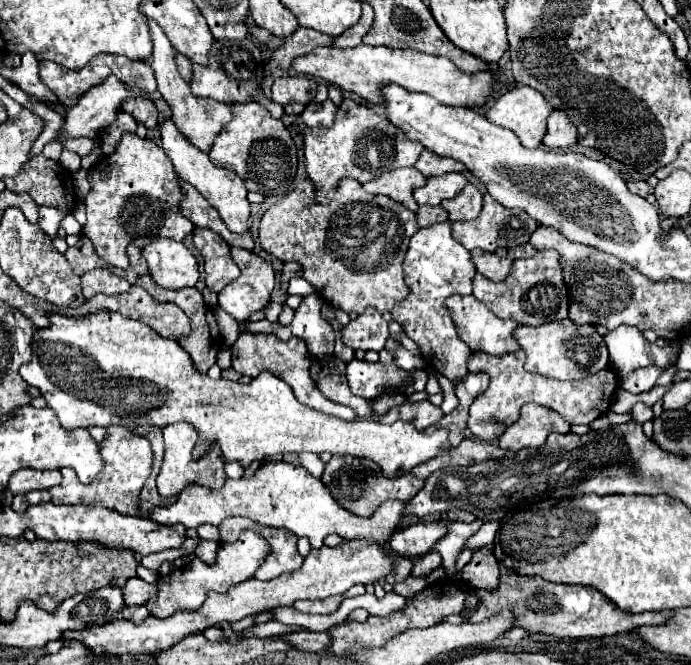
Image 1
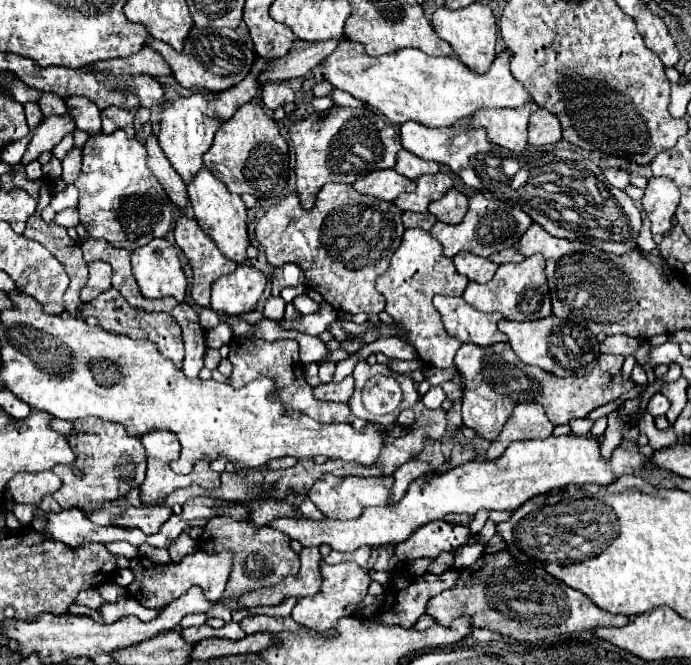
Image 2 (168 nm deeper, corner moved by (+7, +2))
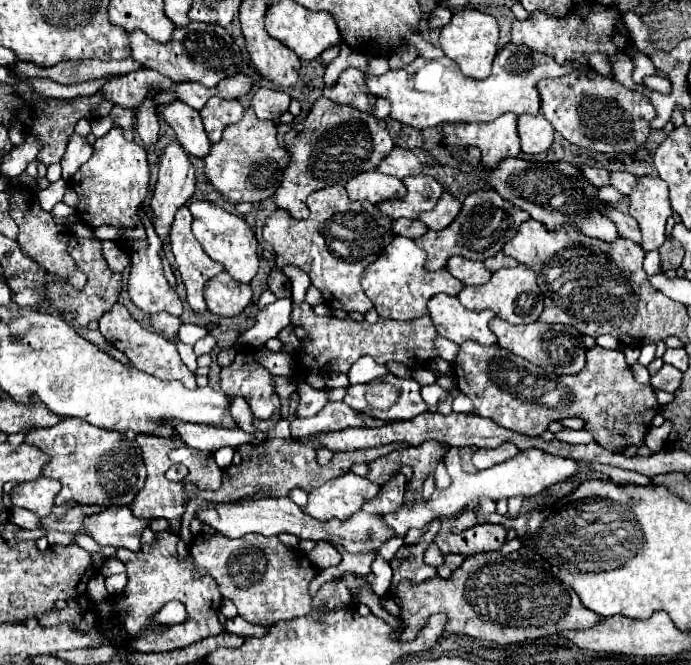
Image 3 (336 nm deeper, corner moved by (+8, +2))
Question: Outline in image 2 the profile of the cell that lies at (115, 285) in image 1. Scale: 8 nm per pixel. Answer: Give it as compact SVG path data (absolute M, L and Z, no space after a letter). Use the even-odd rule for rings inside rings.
M91 262L89 264L89 280L83 286L83 300L91 302L101 292L111 288L111 266L107 262Z

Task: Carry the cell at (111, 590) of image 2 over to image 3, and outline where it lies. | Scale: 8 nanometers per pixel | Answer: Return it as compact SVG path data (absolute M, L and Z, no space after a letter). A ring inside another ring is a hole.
M96 574L96 578L92 578L88 582L88 598L98 604L98 602L104 602L108 598L108 592L106 592L106 586L104 586L104 576L102 574Z

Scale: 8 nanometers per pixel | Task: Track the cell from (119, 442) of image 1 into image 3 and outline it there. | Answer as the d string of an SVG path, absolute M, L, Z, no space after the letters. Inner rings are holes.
M64 418L64 422L44 428L44 430L32 430L24 438L26 444L42 446L44 454L50 456L50 462L44 466L42 474L48 478L56 478L62 484L62 490L56 496L56 506L62 506L70 500L76 500L78 504L98 504L98 506L114 506L114 504L130 504L138 490L144 486L146 480L146 466L142 462L142 450L136 442L130 442L124 434L112 434L112 430L100 430L80 418Z

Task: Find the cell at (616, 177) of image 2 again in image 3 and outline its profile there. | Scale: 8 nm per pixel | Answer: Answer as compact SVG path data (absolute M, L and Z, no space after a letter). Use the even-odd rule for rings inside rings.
M584 166L584 168L580 168L580 174L584 176L586 182L590 182L590 184L596 186L596 188L600 188L600 186L610 186L610 176L608 176L608 170L604 170L604 168Z

